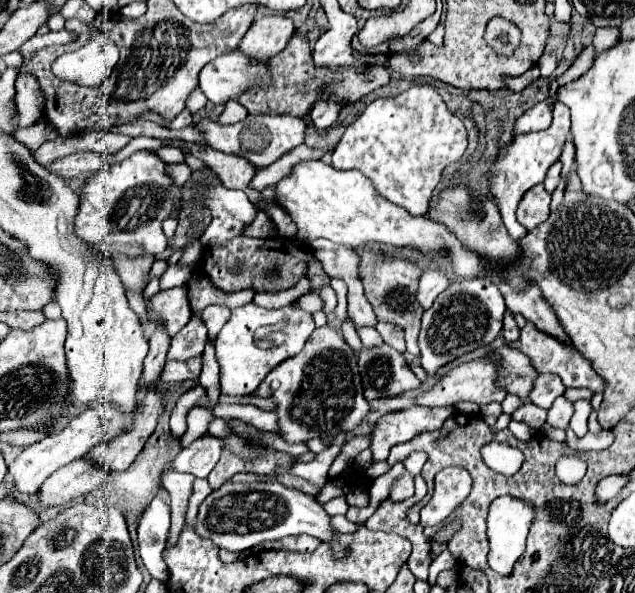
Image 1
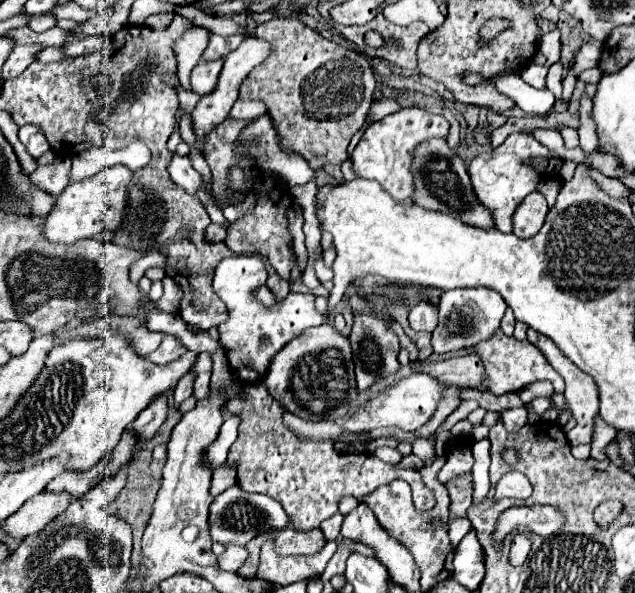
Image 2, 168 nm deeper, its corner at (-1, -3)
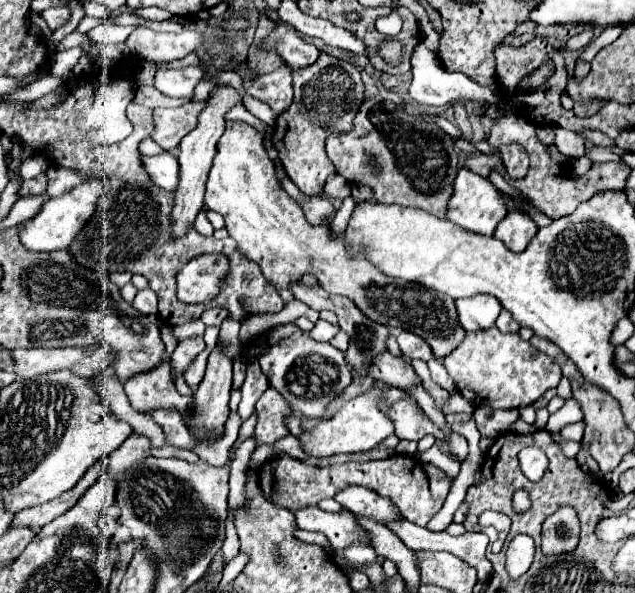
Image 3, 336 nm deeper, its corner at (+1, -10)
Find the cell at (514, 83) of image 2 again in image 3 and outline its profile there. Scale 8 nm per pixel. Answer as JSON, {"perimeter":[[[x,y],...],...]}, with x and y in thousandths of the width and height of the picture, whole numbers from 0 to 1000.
{"perimeter":[[[661,74],[649,94],[649,142],[646,142],[646,162],[671,179],[702,179],[712,175],[715,169],[750,169],[750,172],[769,172],[769,175],[784,175],[791,165],[791,152],[784,142],[775,145],[756,145],[743,138],[734,125],[712,125],[696,118],[696,111],[687,101],[687,91],[677,88],[668,74]]]}

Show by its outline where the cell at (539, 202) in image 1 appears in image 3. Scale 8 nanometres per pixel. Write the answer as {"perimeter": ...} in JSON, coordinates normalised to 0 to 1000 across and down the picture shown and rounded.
{"perimeter":[[[806,354],[784,378],[784,388],[778,391],[778,398],[784,405],[791,405],[803,422],[822,425],[822,422],[828,422],[835,405],[844,398],[844,391],[847,391],[847,381],[835,368],[835,361],[828,361],[822,354]]]}

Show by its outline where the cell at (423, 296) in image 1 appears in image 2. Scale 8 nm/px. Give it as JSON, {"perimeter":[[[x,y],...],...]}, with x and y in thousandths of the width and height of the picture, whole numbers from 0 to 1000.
{"perimeter":[[[661,508],[643,531],[643,545],[652,558],[674,558],[687,555],[687,518],[677,508]]]}

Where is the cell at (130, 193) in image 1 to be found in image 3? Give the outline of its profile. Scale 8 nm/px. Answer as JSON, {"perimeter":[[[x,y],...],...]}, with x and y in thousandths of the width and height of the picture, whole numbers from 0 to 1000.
{"perimeter":[[[148,300],[123,314],[123,320],[110,320],[110,327],[76,334],[66,354],[35,384],[31,391],[35,411],[54,425],[85,425],[107,418],[117,408],[117,401],[129,391],[135,374],[151,361],[154,334],[164,327],[164,320],[167,320],[167,300]]]}

